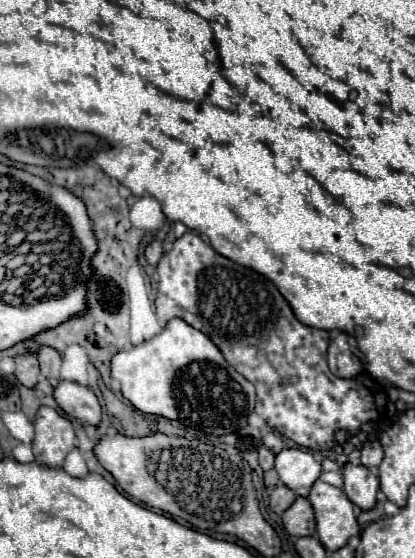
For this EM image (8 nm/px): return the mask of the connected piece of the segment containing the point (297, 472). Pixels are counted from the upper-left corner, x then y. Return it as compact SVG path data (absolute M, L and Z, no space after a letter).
M284 448L276 454L276 470L280 480L298 496L308 496L312 484L320 476L320 462L304 448Z

